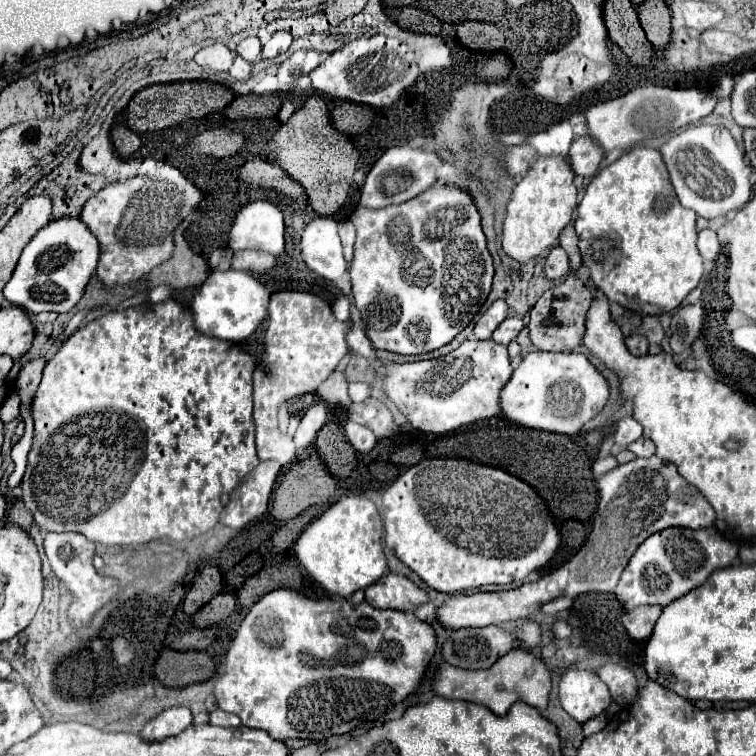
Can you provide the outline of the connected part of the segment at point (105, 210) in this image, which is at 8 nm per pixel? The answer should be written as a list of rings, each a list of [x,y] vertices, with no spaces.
[[[163,165],[155,175],[137,175],[123,183],[111,183],[91,197],[81,219],[101,239],[101,259],[97,265],[97,277],[107,285],[113,283],[137,283],[151,269],[171,259],[175,241],[173,233],[187,215],[193,213],[205,201],[205,193],[191,183],[175,165]]]

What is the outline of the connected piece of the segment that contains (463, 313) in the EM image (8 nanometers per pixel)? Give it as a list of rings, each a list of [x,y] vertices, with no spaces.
[[[431,187],[419,197],[383,209],[359,207],[351,221],[357,229],[351,261],[351,295],[361,313],[365,333],[373,349],[399,355],[421,355],[441,349],[461,333],[471,317],[481,311],[493,279],[493,259],[481,231],[481,217],[467,191],[457,187]]]

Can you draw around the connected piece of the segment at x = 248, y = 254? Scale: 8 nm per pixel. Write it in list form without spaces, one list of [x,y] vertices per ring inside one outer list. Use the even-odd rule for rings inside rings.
[[[241,251],[241,253],[235,253],[233,261],[231,261],[233,269],[245,269],[245,271],[254,273],[256,271],[258,274],[274,265],[275,257],[269,253],[263,253],[263,251]]]

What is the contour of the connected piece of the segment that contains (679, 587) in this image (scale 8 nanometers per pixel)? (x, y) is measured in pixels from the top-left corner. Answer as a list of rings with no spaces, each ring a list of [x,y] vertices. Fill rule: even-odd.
[[[667,527],[637,547],[619,579],[615,595],[625,605],[625,609],[635,609],[639,605],[665,607],[671,601],[679,599],[683,593],[699,587],[715,569],[729,567],[735,557],[735,543],[721,537],[715,527],[699,531],[685,527]]]

